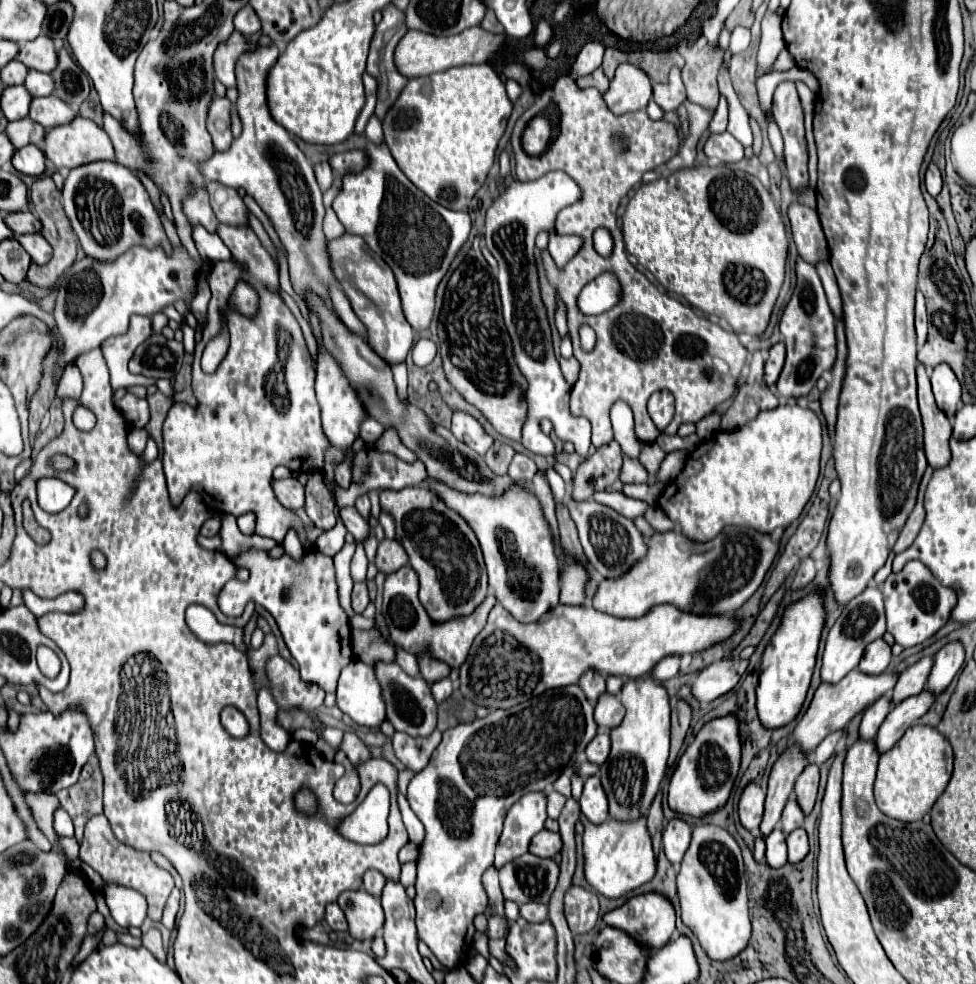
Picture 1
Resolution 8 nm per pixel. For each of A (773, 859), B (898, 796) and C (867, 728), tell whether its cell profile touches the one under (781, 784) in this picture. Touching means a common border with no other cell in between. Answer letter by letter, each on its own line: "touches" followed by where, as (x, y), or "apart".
A: touches (765, 841)
B: apart
C: apart

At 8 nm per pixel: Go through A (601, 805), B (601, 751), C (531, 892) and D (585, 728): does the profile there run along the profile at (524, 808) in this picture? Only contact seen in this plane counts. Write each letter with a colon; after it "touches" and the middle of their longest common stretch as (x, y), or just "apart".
A: apart
B: apart
C: touches (513, 859)
D: touches (506, 816)

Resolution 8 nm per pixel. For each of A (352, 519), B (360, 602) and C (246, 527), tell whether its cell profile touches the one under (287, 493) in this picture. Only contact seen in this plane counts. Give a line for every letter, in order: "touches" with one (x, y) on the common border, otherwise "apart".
A: apart
B: apart
C: apart

